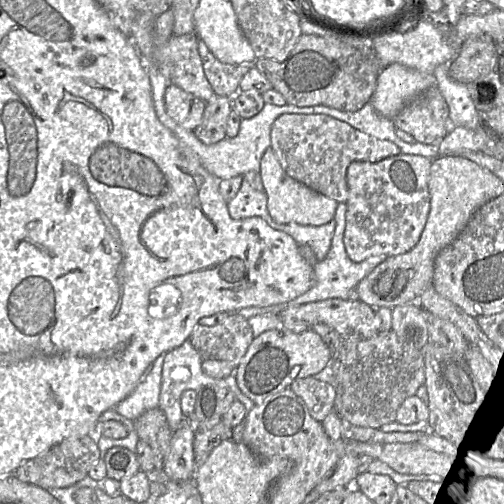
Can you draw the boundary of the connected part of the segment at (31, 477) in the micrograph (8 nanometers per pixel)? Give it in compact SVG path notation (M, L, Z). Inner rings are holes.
M88 436L68 438L54 445L45 453L21 464L13 473L22 482L39 486L43 489L66 488L88 475L90 467L100 458L100 451Z

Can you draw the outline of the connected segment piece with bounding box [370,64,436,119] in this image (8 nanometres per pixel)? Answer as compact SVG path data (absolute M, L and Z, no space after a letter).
M390 64L380 71L370 103L379 114L393 119L412 99L435 85L433 73Z

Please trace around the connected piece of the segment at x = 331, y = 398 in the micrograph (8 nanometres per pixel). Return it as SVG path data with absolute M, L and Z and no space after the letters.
M310 376L295 380L290 388L303 399L311 416L319 422L334 409L336 389L328 382Z

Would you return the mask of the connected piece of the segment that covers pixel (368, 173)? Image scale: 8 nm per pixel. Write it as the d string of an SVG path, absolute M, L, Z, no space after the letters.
M398 154L378 162L354 161L346 173L348 199L344 247L353 262L371 256L395 256L411 250L419 241L430 210L428 180L433 159L418 155Z

